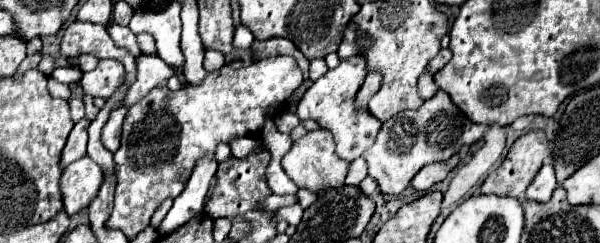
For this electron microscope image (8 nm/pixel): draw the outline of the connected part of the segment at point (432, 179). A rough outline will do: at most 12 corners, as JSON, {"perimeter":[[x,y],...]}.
{"perimeter":[[459,154],[445,162],[423,166],[411,180],[419,192],[447,178],[457,166]]}

